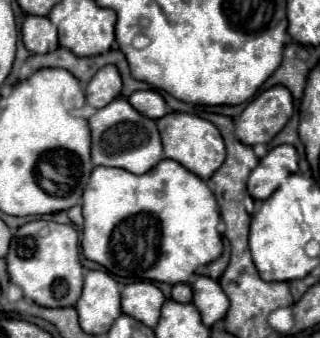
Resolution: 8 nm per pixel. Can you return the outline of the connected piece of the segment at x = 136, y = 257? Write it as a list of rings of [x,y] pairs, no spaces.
[[[173,159],[159,161],[151,171],[143,175],[133,175],[113,167],[95,167],[83,191],[83,219],[83,255],[103,265],[111,275],[121,277],[121,281],[125,277],[125,283],[141,279],[163,281],[169,285],[189,283],[189,275],[193,275],[199,265],[215,261],[223,251],[219,233],[221,217],[215,195],[203,179],[191,171],[185,171],[185,167]]]

